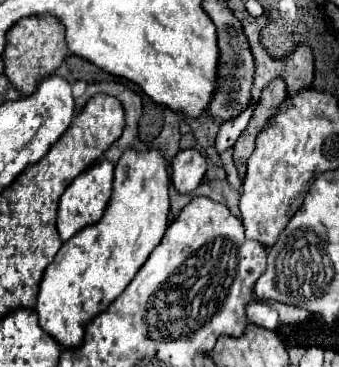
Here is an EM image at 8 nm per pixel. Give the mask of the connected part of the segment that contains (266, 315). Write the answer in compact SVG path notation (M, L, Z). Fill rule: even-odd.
M252 299L246 305L246 317L248 317L250 323L254 323L258 327L264 327L264 329L270 329L270 331L278 329L278 311L264 301Z

